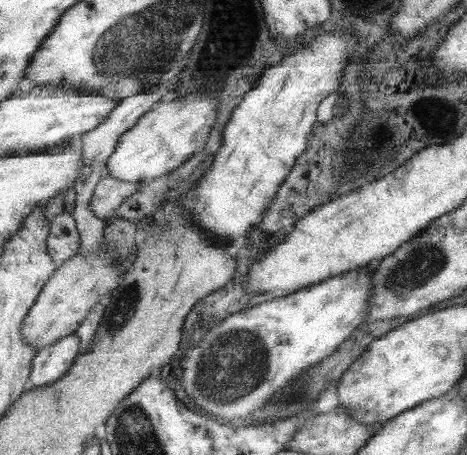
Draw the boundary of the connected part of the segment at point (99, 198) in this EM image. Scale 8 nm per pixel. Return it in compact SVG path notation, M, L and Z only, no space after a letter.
M109 169L103 173L91 202L93 211L103 220L113 219L122 203L141 187L142 182L126 182L114 178Z

